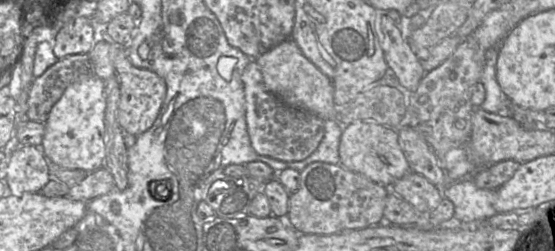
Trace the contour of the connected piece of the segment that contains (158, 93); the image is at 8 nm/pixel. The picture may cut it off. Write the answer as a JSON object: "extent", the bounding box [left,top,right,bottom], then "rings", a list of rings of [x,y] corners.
{"extent":[114,46,166,136],"rings":[[[118,46],[114,68],[120,83],[118,123],[123,132],[139,136],[149,130],[155,123],[166,97],[166,83],[153,71],[133,66],[124,46]]]}

